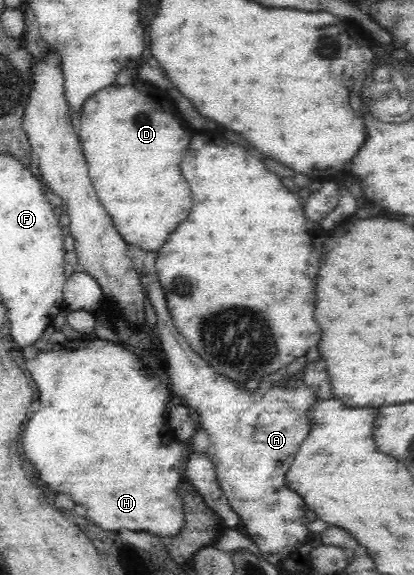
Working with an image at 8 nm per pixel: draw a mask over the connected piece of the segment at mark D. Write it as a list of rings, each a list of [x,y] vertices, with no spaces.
[[[134,81],[126,85],[115,82],[89,96],[78,114],[79,140],[89,165],[89,176],[99,195],[99,200],[105,206],[106,212],[113,217],[115,227],[127,244],[147,252],[158,252],[161,244],[165,244],[165,240],[181,224],[181,220],[187,218],[193,206],[191,190],[179,170],[181,156],[189,144],[189,134],[181,126],[181,120],[173,114],[175,106],[165,96],[167,96],[165,92],[157,92],[147,84],[141,84],[139,88]]]

